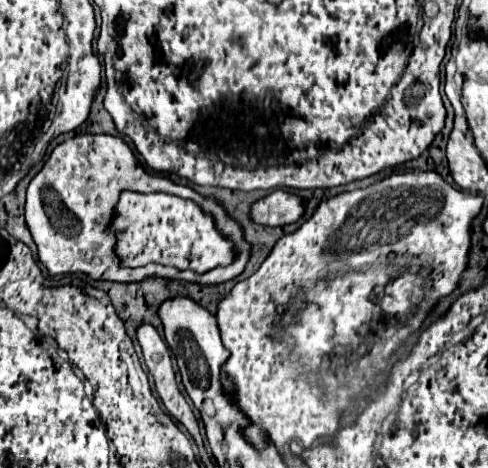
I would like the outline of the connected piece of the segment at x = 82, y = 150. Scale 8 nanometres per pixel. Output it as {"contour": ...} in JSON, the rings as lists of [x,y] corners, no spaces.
{"contour":[[[80,134],[58,144],[44,168],[32,178],[26,198],[26,222],[32,238],[38,246],[38,258],[50,272],[50,276],[62,274],[86,274],[92,280],[110,282],[142,282],[146,274],[142,268],[120,268],[114,256],[116,238],[106,234],[116,200],[122,190],[136,192],[168,192],[182,198],[192,198],[204,210],[212,212],[218,230],[222,230],[232,242],[246,242],[242,226],[228,216],[222,202],[212,196],[202,196],[190,186],[172,182],[166,176],[148,174],[130,146],[120,136],[110,134]]]}

